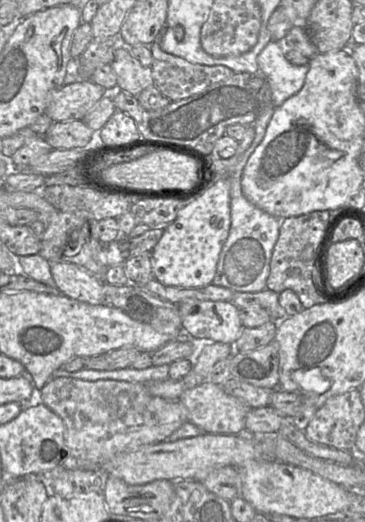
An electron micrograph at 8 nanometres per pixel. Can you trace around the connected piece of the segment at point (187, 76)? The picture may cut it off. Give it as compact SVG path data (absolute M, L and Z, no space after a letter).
M160 38L151 44L151 51L153 84L171 101L201 93L210 85L226 80L235 73L223 65L192 63L167 53L160 45Z

